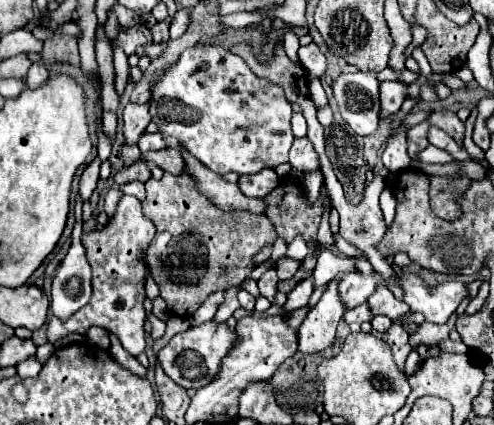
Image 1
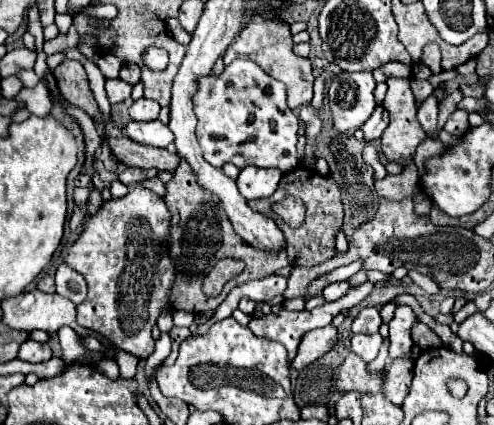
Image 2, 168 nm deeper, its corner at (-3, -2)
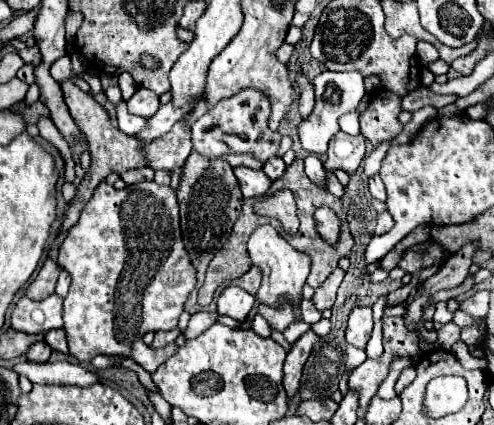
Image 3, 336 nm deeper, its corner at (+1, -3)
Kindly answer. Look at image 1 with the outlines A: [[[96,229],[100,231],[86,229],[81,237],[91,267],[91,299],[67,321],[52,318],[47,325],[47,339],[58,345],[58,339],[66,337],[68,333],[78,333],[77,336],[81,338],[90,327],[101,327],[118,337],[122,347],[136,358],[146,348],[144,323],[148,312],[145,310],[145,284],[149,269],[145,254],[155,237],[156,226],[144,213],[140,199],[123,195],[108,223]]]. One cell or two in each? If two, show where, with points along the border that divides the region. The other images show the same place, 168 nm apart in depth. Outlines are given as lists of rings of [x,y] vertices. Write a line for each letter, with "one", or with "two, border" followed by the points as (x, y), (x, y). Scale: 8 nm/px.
A: one

